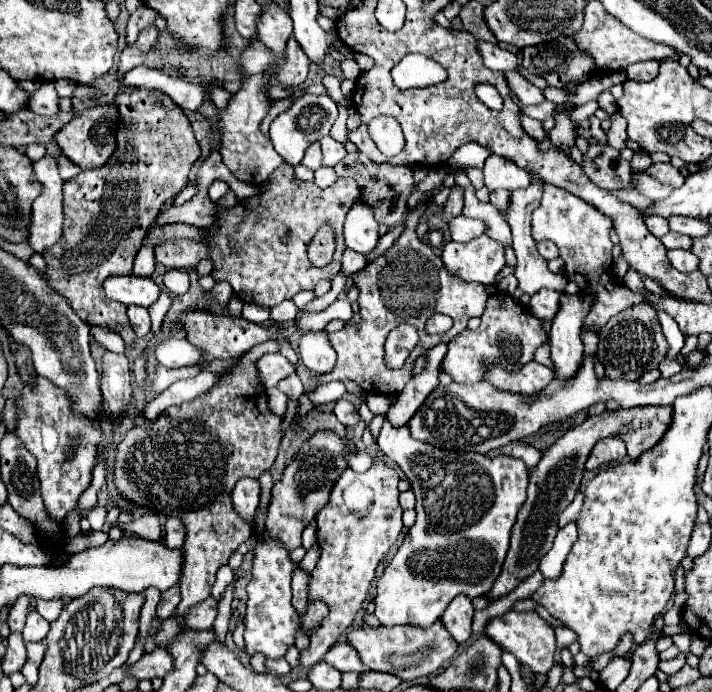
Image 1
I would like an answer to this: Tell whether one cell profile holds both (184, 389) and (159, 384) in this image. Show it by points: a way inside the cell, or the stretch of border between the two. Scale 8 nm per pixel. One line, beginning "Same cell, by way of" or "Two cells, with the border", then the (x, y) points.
Two cells, with the border (151, 397), (158, 396), (161, 392), (164, 392), (173, 382), (198, 376), (204, 369)

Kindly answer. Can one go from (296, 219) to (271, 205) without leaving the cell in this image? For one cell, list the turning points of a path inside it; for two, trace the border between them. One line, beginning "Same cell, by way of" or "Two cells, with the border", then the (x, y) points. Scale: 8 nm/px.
Same cell, by way of (284, 215)

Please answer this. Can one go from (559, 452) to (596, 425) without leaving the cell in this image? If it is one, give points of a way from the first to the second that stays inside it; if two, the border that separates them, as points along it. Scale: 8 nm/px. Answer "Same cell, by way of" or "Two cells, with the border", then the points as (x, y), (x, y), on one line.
Same cell, by way of (580, 442)

